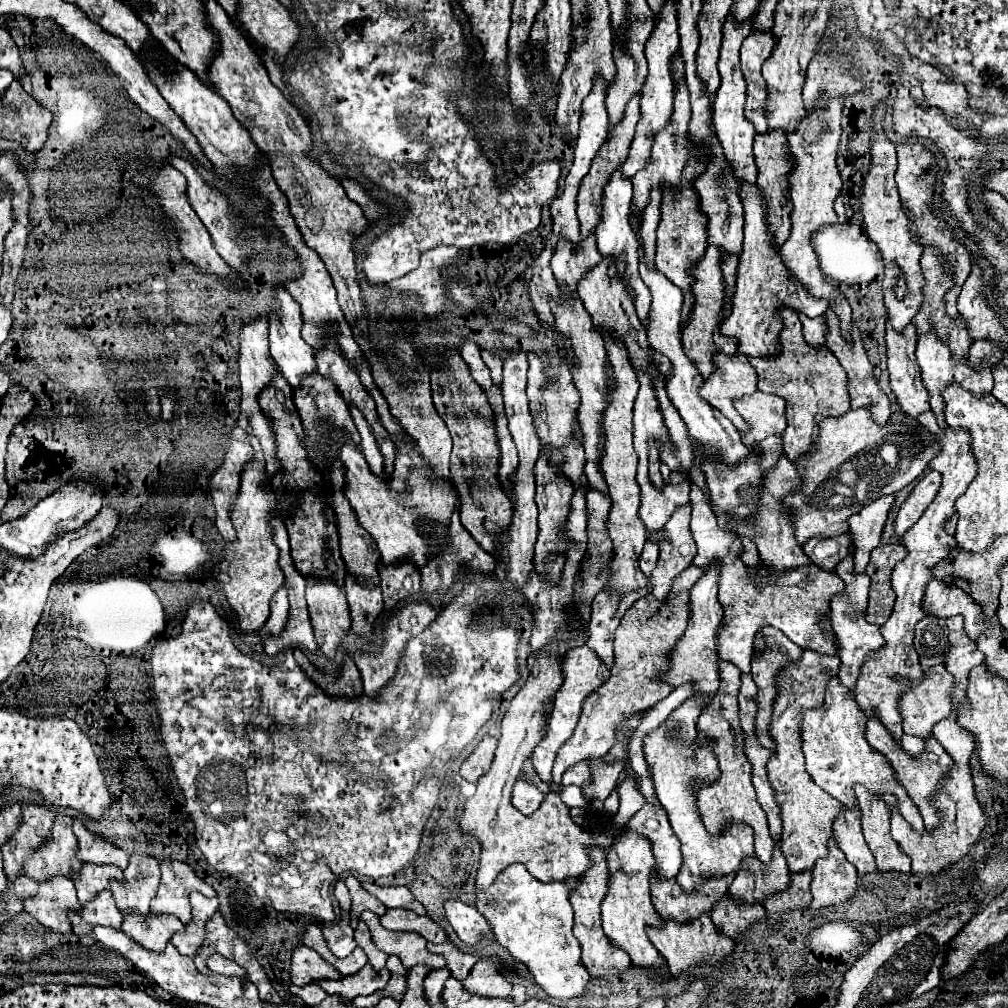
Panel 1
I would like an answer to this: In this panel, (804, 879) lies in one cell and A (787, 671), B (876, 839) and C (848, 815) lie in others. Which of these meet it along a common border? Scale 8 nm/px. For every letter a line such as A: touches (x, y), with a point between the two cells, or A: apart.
A: touches (801, 871)
B: apart
C: apart

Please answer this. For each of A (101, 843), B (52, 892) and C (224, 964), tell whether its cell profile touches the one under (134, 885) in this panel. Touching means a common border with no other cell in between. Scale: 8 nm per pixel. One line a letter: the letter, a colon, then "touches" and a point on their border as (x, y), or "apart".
A: touches (127, 862)
B: apart
C: apart

